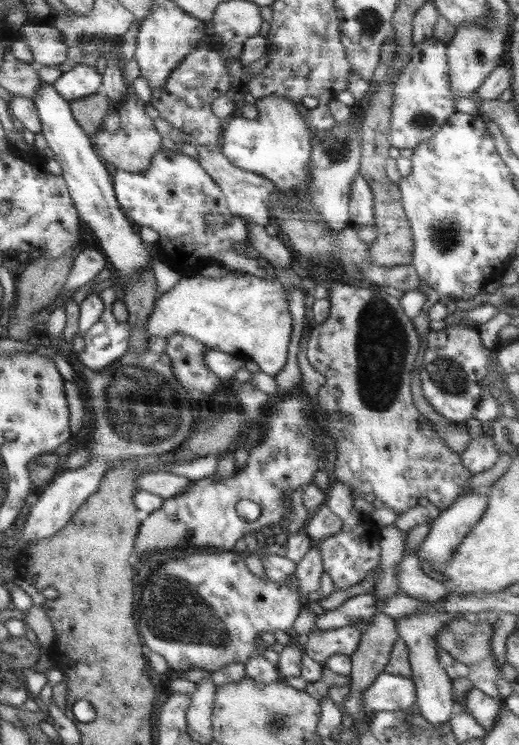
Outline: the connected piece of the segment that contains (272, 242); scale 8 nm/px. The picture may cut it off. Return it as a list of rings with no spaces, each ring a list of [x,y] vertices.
[[[246,221],[248,242],[266,259],[275,269],[288,267],[292,262],[292,254],[278,237],[271,237],[265,231],[265,226]]]

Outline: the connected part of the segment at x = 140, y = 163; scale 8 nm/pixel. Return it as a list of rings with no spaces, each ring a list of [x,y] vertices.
[[[131,90],[125,95],[122,101],[121,111],[123,115],[120,128],[114,132],[100,130],[96,134],[90,135],[92,145],[95,146],[96,153],[113,164],[116,169],[132,172],[140,172],[151,166],[154,154],[162,148],[162,136],[154,127],[152,119],[145,110],[145,104]]]

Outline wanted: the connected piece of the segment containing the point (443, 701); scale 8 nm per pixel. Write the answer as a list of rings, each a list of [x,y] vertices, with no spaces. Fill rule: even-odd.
[[[430,610],[428,613],[420,612],[410,613],[404,617],[396,617],[395,630],[398,638],[402,639],[409,651],[409,662],[411,664],[412,677],[416,684],[416,702],[420,708],[420,715],[424,715],[426,720],[434,725],[440,725],[444,721],[450,720],[452,713],[452,679],[448,673],[442,669],[438,663],[437,637],[445,628],[444,624],[449,624],[459,618],[469,618],[465,616],[454,615],[454,613],[438,613]]]

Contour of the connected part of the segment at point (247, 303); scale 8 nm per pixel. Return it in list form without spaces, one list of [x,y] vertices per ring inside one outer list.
[[[231,270],[222,278],[204,277],[201,274],[182,277],[175,286],[161,294],[154,302],[152,313],[144,325],[146,338],[152,336],[168,340],[174,334],[184,334],[208,346],[245,359],[253,360],[260,366],[260,371],[276,376],[286,364],[288,346],[292,334],[292,316],[288,310],[287,294],[284,285],[278,279],[258,277],[242,270]]]

